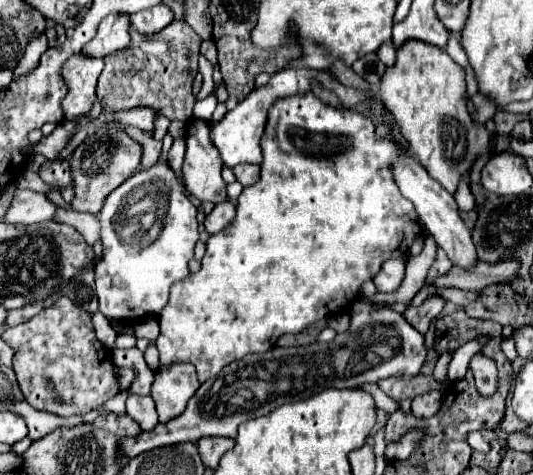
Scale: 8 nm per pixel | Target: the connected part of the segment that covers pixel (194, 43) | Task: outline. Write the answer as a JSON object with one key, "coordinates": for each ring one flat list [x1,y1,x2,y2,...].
{"coordinates":[[172,21,154,35,142,35,130,27,130,47,104,57,104,71,98,79,96,97,102,109,126,109,146,105,158,109,168,119,190,119,194,107,192,81,198,71,200,37,184,21]]}

